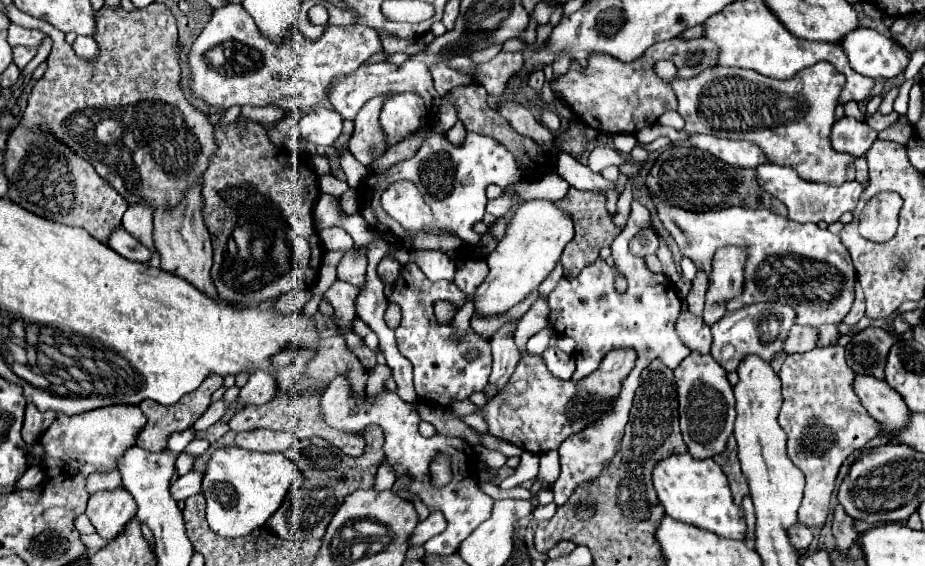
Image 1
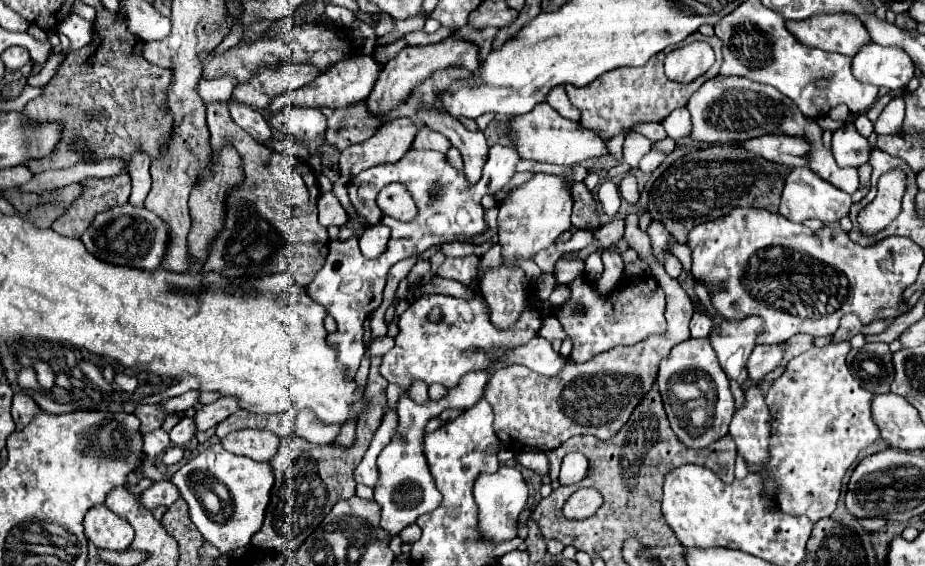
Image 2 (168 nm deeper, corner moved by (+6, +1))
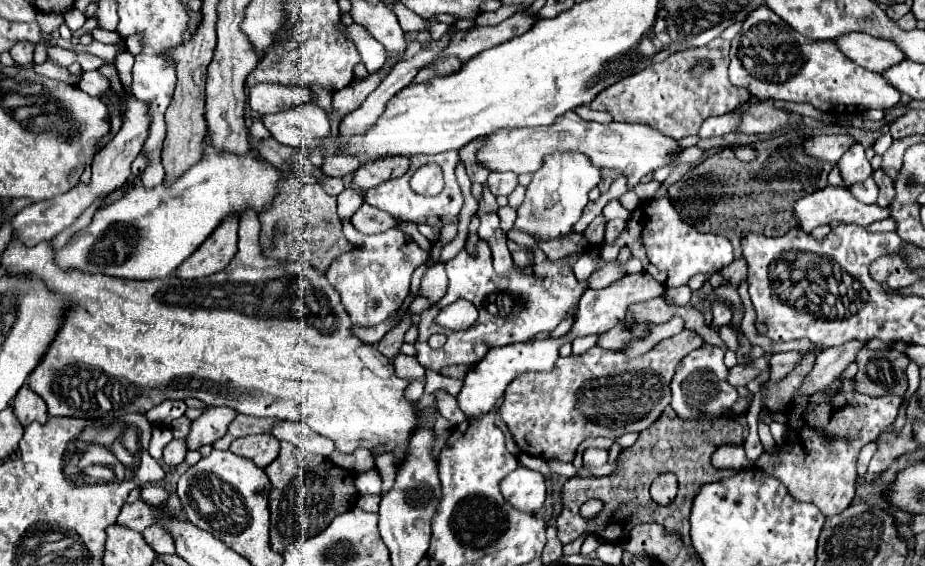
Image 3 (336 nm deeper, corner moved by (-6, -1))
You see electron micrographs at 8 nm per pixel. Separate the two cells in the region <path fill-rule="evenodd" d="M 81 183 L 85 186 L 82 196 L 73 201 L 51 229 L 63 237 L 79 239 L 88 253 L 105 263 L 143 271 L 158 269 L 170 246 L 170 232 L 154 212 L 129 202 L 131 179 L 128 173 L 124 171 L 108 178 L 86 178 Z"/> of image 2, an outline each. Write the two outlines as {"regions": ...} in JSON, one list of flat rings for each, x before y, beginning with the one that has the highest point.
{"regions":[[[125,171,116,177,86,178,81,183,85,186,82,196,51,225,51,229,63,237,79,239,97,213,129,202,131,179]],[[130,202,97,213,90,227,79,237,84,248,96,259,143,271,155,271,161,266,170,239,169,229,158,215,145,206,136,207]]]}

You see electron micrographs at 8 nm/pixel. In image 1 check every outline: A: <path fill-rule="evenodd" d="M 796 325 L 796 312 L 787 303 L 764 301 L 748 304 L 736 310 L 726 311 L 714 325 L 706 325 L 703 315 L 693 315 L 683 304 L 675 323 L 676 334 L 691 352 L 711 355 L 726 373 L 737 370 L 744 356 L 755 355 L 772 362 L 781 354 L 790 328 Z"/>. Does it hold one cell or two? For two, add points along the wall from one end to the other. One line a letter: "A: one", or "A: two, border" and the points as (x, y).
A: two, border (711, 325), (710, 333), (712, 340), (709, 349), (710, 353)

